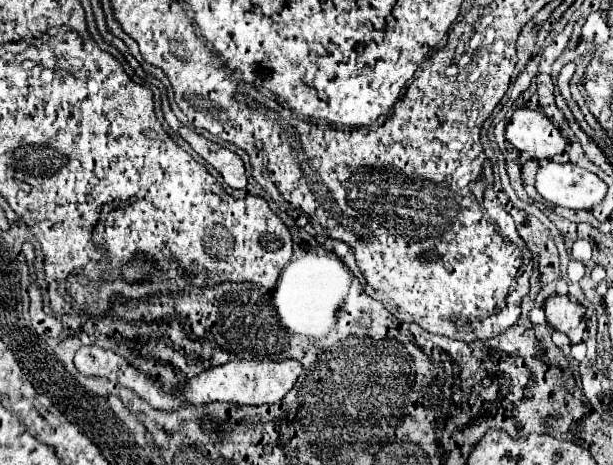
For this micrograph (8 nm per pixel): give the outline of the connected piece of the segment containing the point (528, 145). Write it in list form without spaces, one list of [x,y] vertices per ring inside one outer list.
[[[517,109],[507,125],[507,141],[533,159],[551,159],[565,151],[567,139],[541,111]]]

